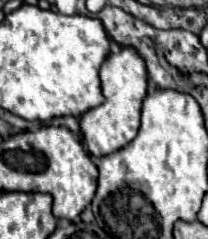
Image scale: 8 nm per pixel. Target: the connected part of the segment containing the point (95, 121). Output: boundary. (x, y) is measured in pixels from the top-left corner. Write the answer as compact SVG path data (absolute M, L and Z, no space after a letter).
M122 46L118 54L110 54L100 70L104 102L98 108L90 108L80 118L80 130L84 134L84 144L94 156L106 156L124 148L140 128L140 108L148 88L148 72L144 58L132 46Z

